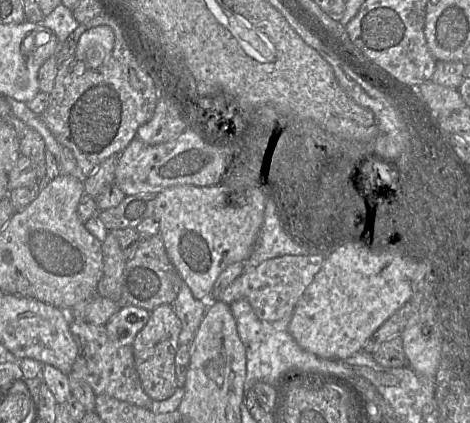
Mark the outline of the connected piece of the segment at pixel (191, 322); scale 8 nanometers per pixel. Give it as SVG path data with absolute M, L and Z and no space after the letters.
M183 281L172 306L182 324L179 345L187 345L192 342L199 329L207 311L208 302L195 299L190 288Z

